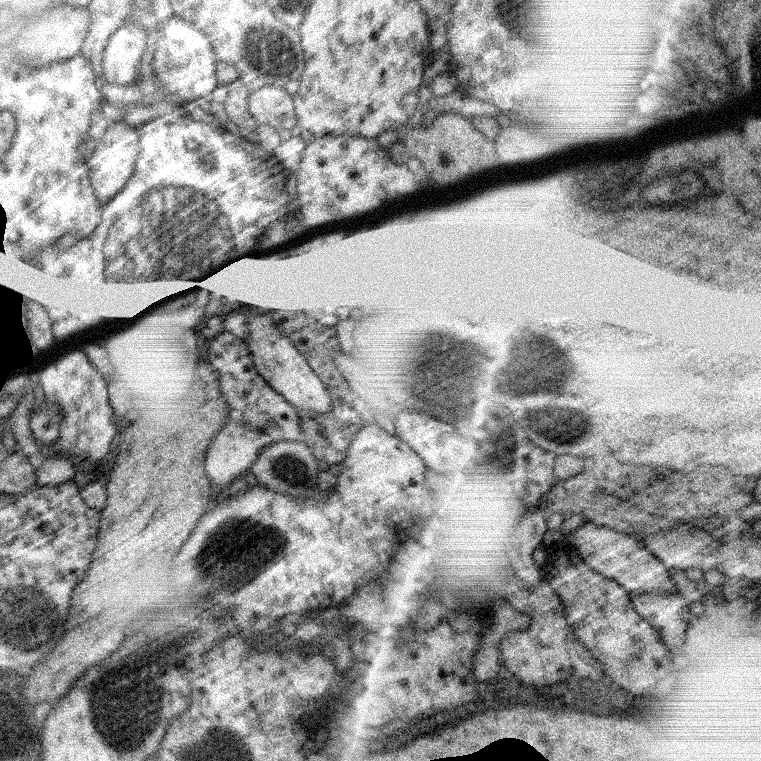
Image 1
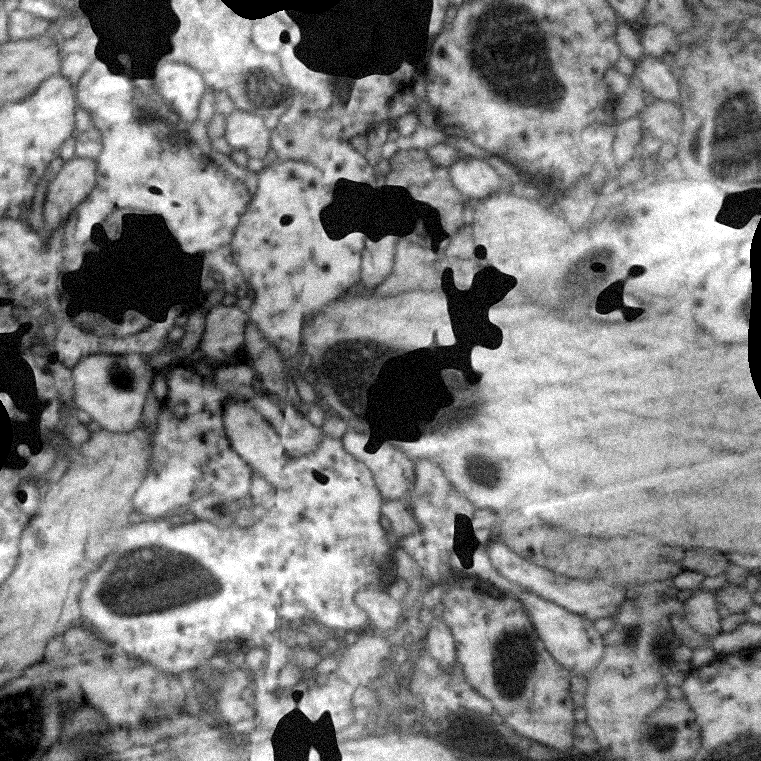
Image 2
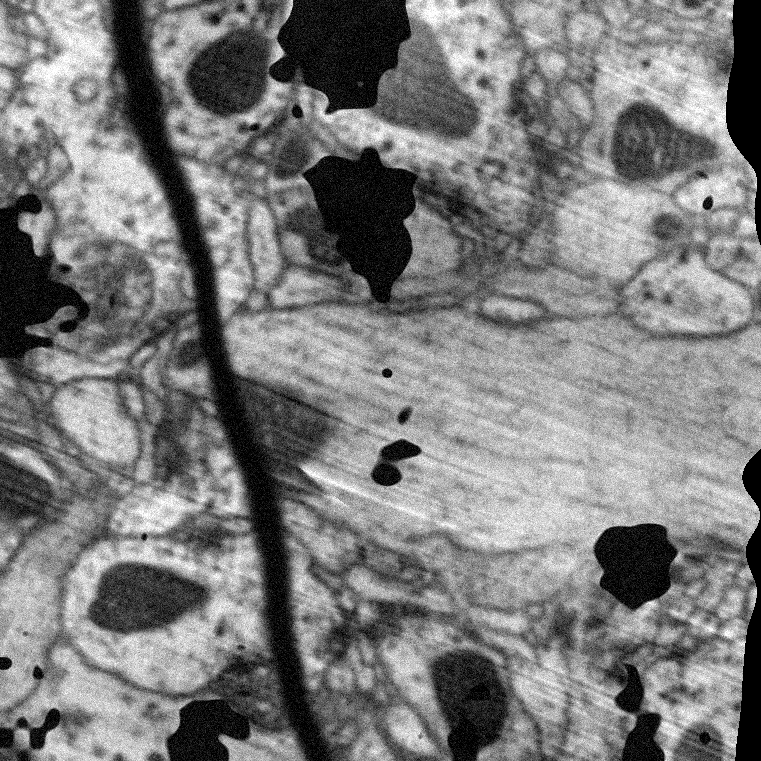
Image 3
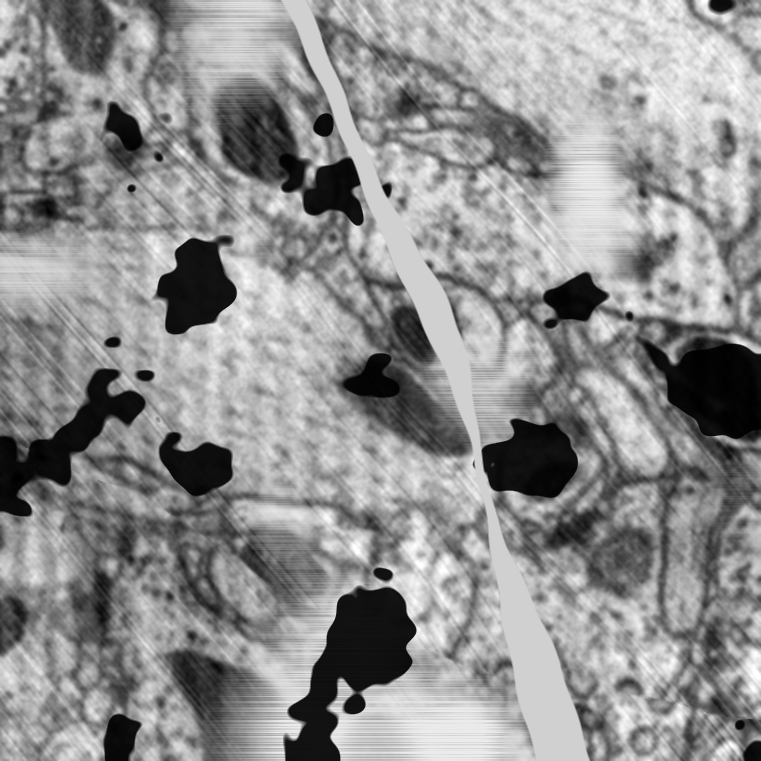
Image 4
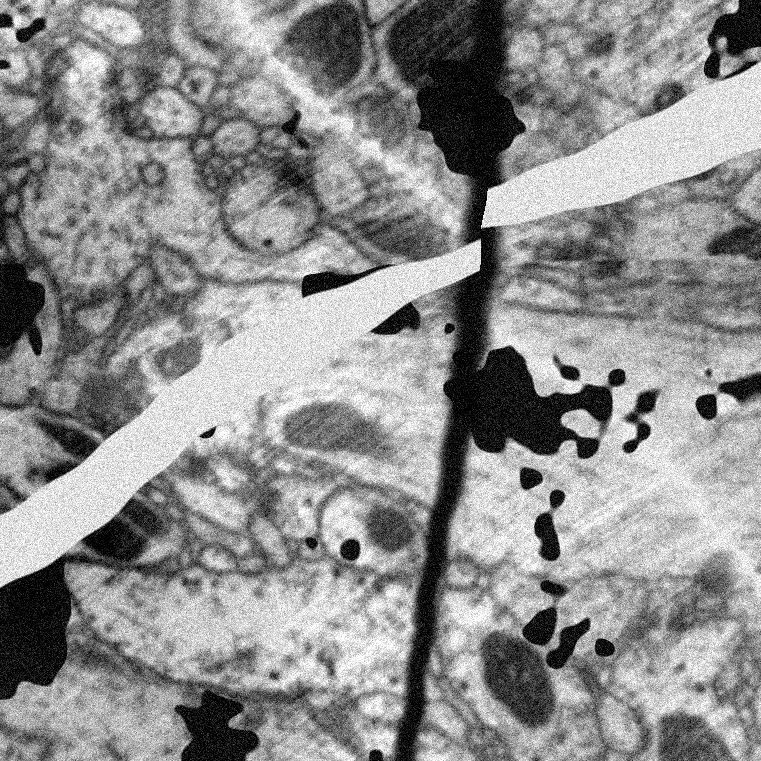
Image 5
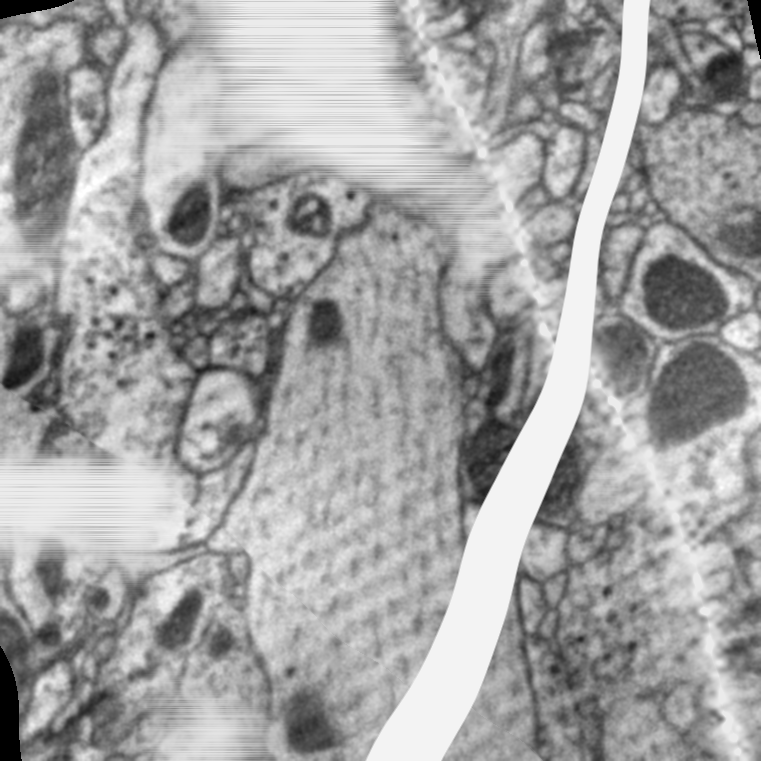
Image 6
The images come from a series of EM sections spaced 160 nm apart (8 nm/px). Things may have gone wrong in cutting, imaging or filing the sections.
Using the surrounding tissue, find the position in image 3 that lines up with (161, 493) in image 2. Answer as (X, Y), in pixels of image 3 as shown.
(156, 512)

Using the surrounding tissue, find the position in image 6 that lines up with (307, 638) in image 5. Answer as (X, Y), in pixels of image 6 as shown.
(118, 365)

